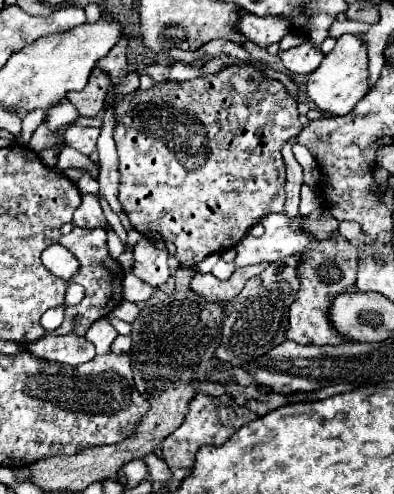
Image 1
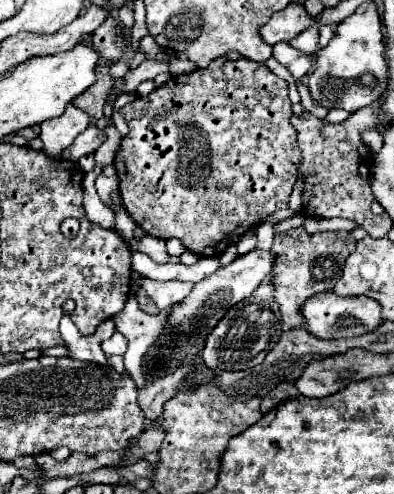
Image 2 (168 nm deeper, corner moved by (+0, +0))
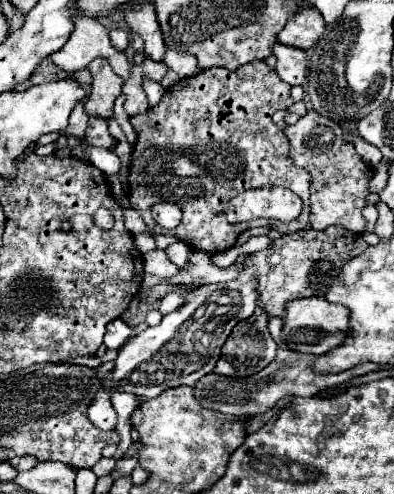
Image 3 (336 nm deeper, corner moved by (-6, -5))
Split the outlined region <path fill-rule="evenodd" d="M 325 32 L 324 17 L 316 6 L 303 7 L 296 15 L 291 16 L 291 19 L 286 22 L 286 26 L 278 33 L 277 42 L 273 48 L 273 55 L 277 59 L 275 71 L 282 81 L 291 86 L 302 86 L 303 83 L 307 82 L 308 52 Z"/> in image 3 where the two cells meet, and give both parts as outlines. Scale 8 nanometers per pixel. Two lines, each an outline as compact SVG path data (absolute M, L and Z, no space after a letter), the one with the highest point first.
M306 6L286 22L277 35L277 43L309 52L325 32L322 12L316 6Z
M275 43L273 55L276 56L276 74L291 86L302 86L307 82L308 51Z

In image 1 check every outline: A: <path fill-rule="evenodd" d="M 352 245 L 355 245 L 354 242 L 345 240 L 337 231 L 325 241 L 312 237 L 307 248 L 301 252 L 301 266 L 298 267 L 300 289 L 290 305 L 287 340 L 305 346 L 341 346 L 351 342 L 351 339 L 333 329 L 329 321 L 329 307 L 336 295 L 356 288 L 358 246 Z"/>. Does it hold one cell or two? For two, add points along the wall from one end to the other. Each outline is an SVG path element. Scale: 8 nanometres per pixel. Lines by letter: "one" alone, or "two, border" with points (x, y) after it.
A: one

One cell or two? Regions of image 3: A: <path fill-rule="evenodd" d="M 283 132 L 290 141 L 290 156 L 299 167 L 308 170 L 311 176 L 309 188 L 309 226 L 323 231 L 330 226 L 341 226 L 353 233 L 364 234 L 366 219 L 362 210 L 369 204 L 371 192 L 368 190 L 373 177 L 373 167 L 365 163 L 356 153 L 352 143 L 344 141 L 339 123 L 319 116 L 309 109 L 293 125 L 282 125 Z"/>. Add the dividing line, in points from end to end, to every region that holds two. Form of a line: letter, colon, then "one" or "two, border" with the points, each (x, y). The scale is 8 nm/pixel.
A: one

